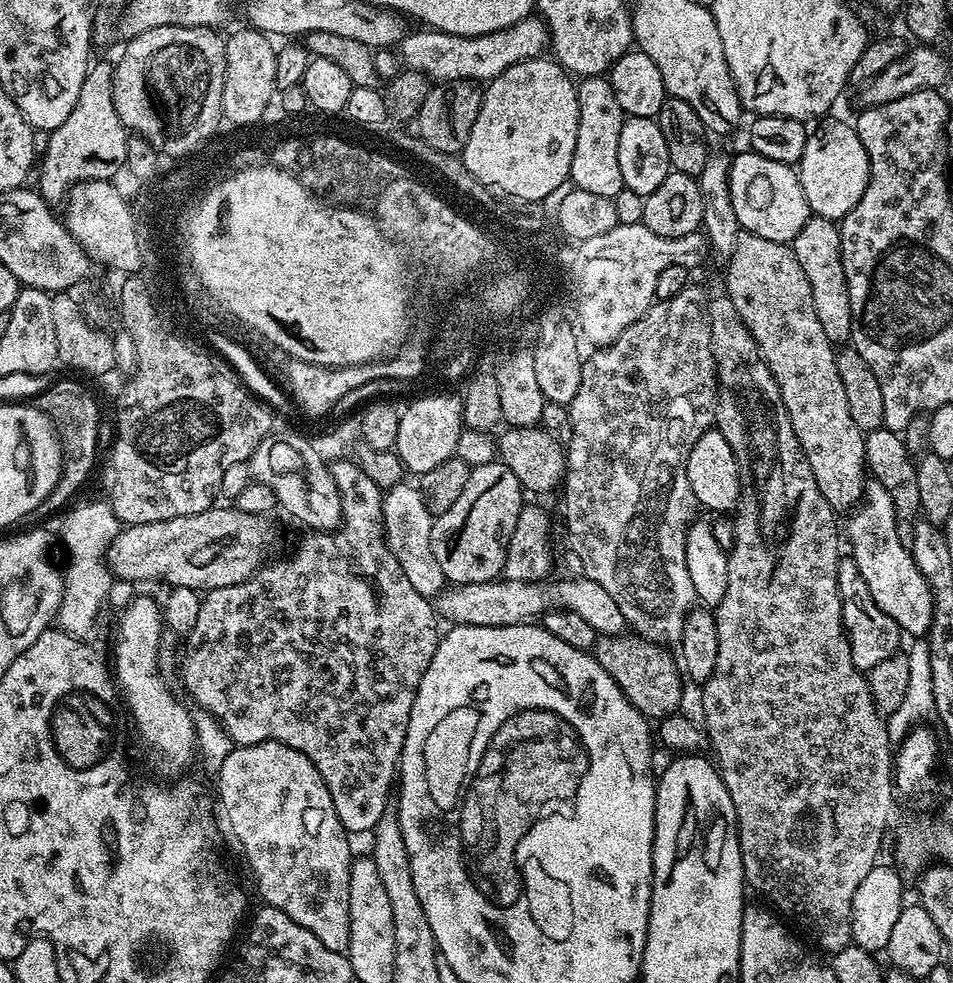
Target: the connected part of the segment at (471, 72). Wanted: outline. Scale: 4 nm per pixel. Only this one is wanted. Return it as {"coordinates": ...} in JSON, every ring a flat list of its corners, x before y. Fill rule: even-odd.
{"coordinates":[[536,14,527,16,522,22,514,22,514,26,506,26,506,30,494,30,494,34,481,36,459,36,435,30,420,31,424,32,409,31,400,41,398,51,401,61,411,71,421,72,432,82,487,82,495,76,500,76,502,70,541,55,550,44,548,28,544,25,543,19]]}

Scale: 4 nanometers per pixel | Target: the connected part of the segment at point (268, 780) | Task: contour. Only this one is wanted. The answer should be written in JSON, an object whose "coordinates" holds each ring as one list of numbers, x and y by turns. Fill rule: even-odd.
{"coordinates":[[282,742,241,744,233,747,226,762,222,762,218,779,220,804,224,807,228,828,252,867,256,886,264,899,261,901,269,908,290,914,290,918,310,930,326,950,347,953,350,946,350,866,354,851,348,845,349,833,345,832,334,810,330,790,326,790,326,782,314,762]]}

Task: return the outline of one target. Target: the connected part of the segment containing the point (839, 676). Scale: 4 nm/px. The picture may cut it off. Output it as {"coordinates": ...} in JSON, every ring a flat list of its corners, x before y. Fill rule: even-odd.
{"coordinates":[[727,294,709,295,706,300,706,315,716,363,715,427,722,434,722,438,730,442,730,450,734,450,734,462,738,462,740,475,740,502,734,509,736,525,734,546,728,553,726,594,722,602,714,608,718,626,718,662,714,662,714,674,710,674,710,678,702,686,701,692,704,692,700,696,700,704,704,707,702,727,710,748,712,744,711,755,730,794,730,802,734,802,736,833,740,839,740,853,747,887,751,891,753,888,758,895,765,896,760,898,767,901,805,941,813,940,821,948,819,949,821,953,831,954,852,943,854,890,858,890,862,878,866,878,866,874,870,874,870,870,878,864,876,855,880,852,880,843,884,840,884,831,887,830,888,819,892,816,894,741,888,736,885,717,876,708,874,698,870,694,867,675,856,668,854,658,850,658,850,642,844,632,842,602,838,594,836,577,836,564,842,559,840,552,842,540,841,537,840,540,836,537,837,513,830,506,830,502,822,498,818,482,814,482,814,470,810,470,810,462,806,462,802,446,790,426,790,418,786,414,778,382,774,382,774,374,770,374,750,330,742,322,738,310,734,310,734,302]]}

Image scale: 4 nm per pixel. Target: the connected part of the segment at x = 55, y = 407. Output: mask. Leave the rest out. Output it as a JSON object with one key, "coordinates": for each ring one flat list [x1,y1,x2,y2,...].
{"coordinates":[[76,380,54,381,39,393,34,406,51,418,60,431,61,448,64,451,63,470,59,482,46,499,35,508,33,517,44,518,60,508,65,509,72,501,74,494,85,484,95,462,98,450,98,426,100,410,93,394]]}

